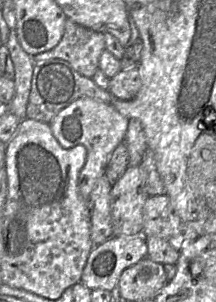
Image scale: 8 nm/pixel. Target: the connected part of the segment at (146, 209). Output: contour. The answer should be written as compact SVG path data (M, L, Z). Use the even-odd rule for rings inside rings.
M167 195L147 198L143 207L144 238L151 236L162 238L180 251L186 241L185 223L175 214Z

